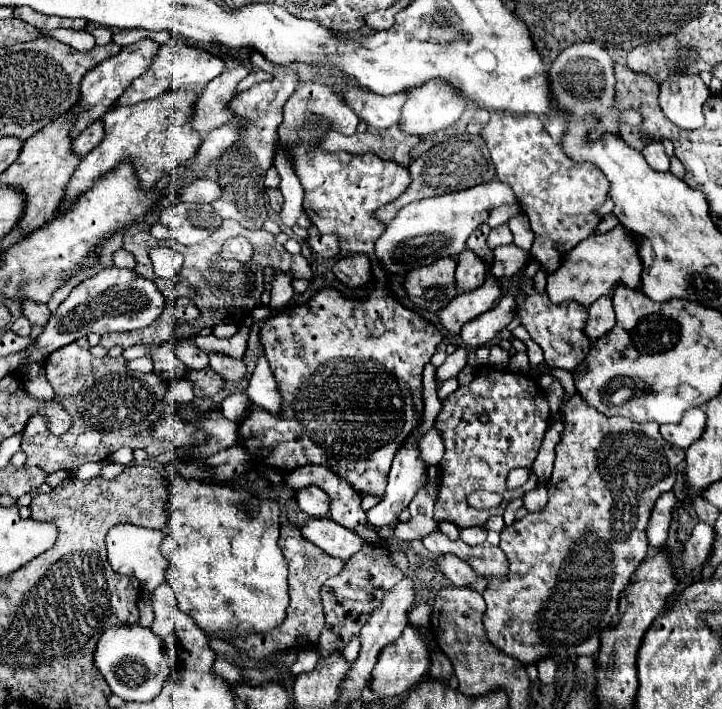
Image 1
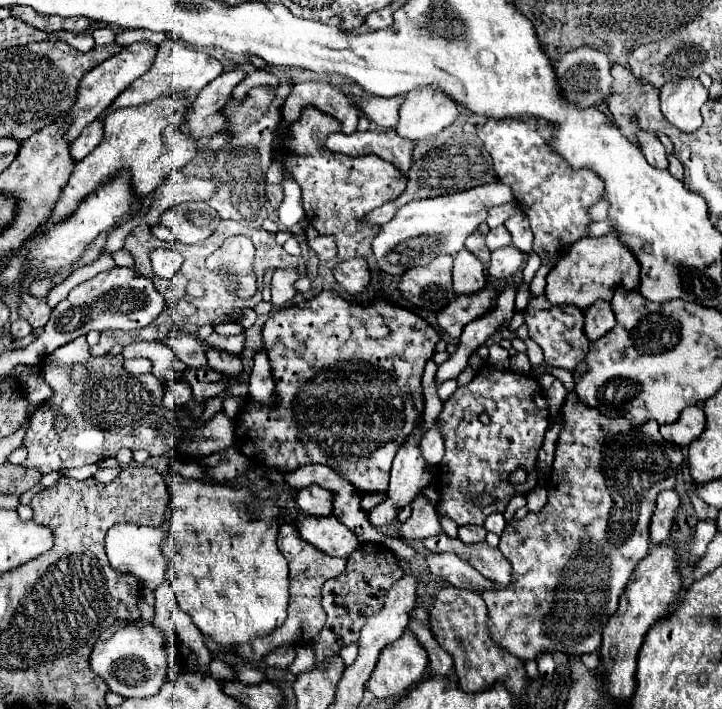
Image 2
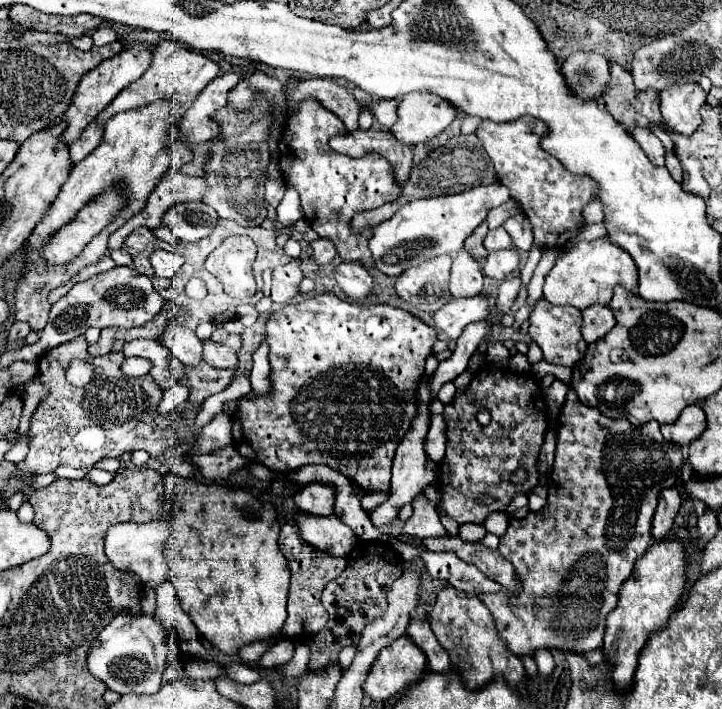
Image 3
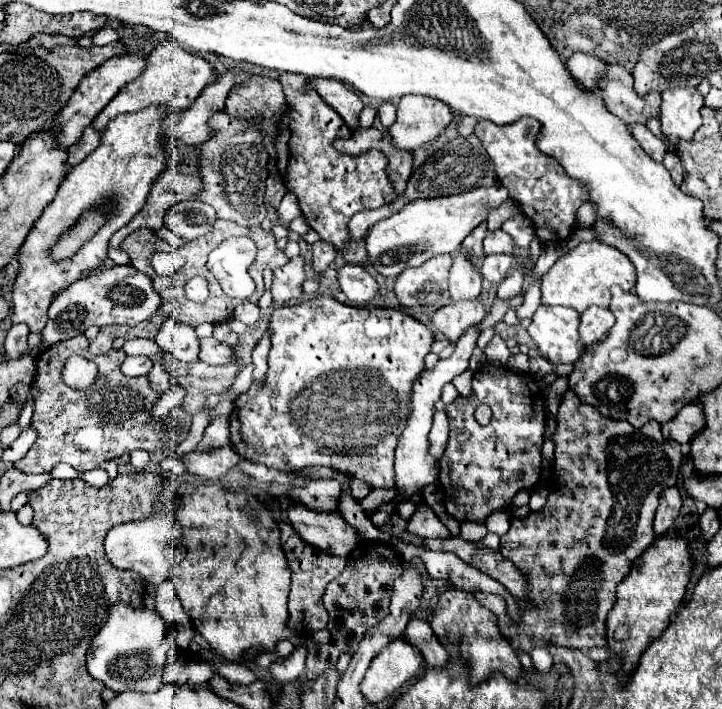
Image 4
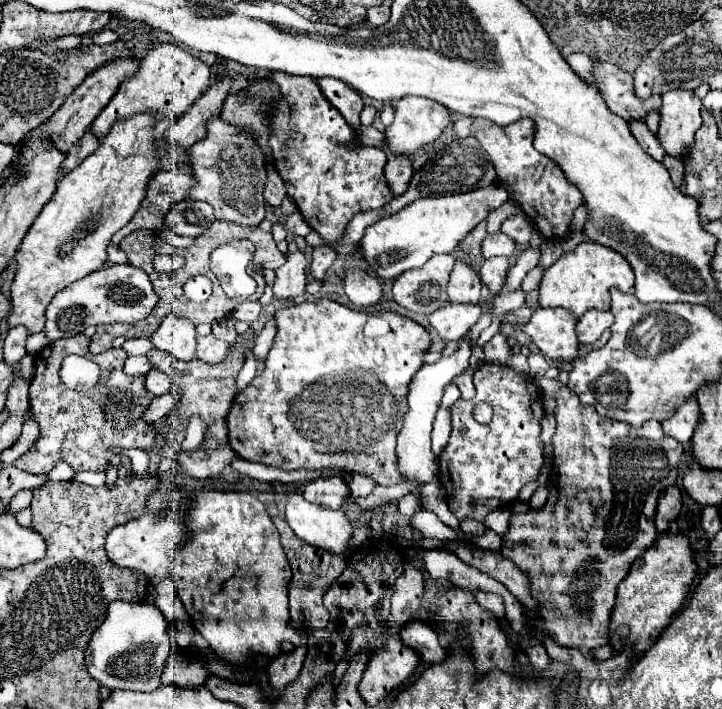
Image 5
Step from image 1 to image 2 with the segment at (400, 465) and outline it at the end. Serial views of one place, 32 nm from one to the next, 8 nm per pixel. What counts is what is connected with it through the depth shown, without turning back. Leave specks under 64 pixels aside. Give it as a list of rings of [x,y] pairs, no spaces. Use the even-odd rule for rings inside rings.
[[[418,424],[416,428],[418,432],[412,432],[406,442],[398,448],[394,464],[392,464],[392,472],[390,472],[390,488],[386,492],[386,500],[382,504],[378,504],[374,510],[368,512],[368,518],[374,526],[382,526],[382,524],[392,524],[398,518],[400,508],[404,508],[406,504],[410,504],[430,482],[432,482],[432,464],[426,462],[426,458],[422,456],[420,450],[420,440],[422,440],[422,428]]]

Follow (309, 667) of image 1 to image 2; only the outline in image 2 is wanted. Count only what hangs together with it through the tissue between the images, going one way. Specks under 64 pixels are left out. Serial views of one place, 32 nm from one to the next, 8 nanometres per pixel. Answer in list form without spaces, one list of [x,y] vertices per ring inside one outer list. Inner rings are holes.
[[[298,646],[296,648],[296,658],[294,662],[288,666],[288,672],[292,672],[294,676],[302,674],[302,672],[308,672],[314,668],[314,654],[312,654],[312,648],[310,646]]]

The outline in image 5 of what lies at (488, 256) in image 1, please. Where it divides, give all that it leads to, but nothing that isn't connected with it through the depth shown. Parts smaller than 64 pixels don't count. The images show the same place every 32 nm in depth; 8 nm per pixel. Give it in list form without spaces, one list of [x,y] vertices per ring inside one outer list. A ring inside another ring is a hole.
[[[480,222],[476,226],[476,230],[472,230],[462,242],[460,242],[460,248],[470,254],[470,256],[480,256],[480,246],[482,246],[482,240],[486,236],[486,222]]]

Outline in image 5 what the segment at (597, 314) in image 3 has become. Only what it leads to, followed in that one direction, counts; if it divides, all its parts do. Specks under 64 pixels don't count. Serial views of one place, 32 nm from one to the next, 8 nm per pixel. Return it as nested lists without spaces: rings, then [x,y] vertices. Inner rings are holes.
[[[588,310],[576,324],[576,338],[578,344],[594,344],[606,328],[610,328],[614,322],[612,312],[600,312],[600,310]]]

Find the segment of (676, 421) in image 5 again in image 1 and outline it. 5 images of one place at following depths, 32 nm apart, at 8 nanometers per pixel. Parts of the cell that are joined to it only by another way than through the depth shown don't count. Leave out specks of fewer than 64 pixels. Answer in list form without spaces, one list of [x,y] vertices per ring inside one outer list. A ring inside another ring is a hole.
[[[692,408],[684,412],[678,424],[662,424],[660,434],[666,442],[678,448],[688,448],[702,436],[704,428],[706,428],[706,412],[702,408]]]

